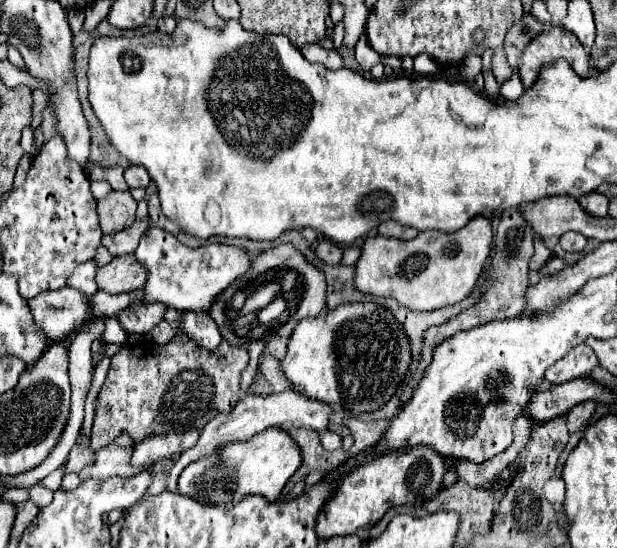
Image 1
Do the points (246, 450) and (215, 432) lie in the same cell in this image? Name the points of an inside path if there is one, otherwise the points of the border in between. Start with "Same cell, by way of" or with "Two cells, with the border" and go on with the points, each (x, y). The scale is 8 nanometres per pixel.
Two cells, with the border (181, 475), (182, 471), (190, 463), (211, 455), (217, 448), (226, 443), (248, 441), (254, 435), (268, 430), (268, 427), (278, 426), (282, 428)

